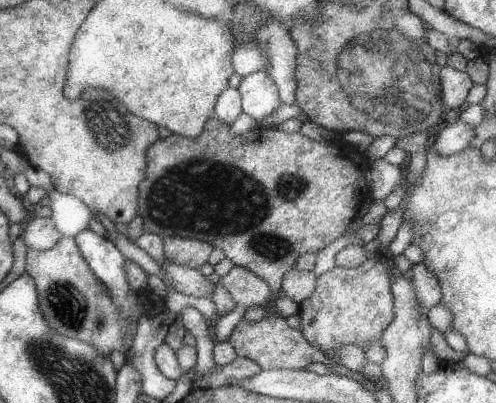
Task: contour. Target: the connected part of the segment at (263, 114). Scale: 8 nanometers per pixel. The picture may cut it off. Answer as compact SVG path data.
M264 71L244 77L237 90L241 95L243 112L251 116L257 124L270 117L283 103L275 80Z

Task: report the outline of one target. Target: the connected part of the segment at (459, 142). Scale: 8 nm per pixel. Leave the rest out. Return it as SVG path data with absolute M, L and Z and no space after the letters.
M460 119L452 125L443 125L442 130L432 137L432 145L442 155L454 155L457 151L468 148L474 137L475 128Z

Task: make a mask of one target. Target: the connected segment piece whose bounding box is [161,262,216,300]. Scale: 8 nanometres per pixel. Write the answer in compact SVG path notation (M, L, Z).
M170 262L161 267L177 292L196 298L208 297L212 300L216 284L212 284L206 278L206 270L190 269Z

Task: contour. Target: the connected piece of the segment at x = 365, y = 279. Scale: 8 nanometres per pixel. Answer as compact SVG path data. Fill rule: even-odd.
M375 255L352 269L334 267L317 276L314 292L300 304L300 330L328 358L340 345L354 344L367 350L379 342L383 331L395 319L395 296L391 287L391 270Z

